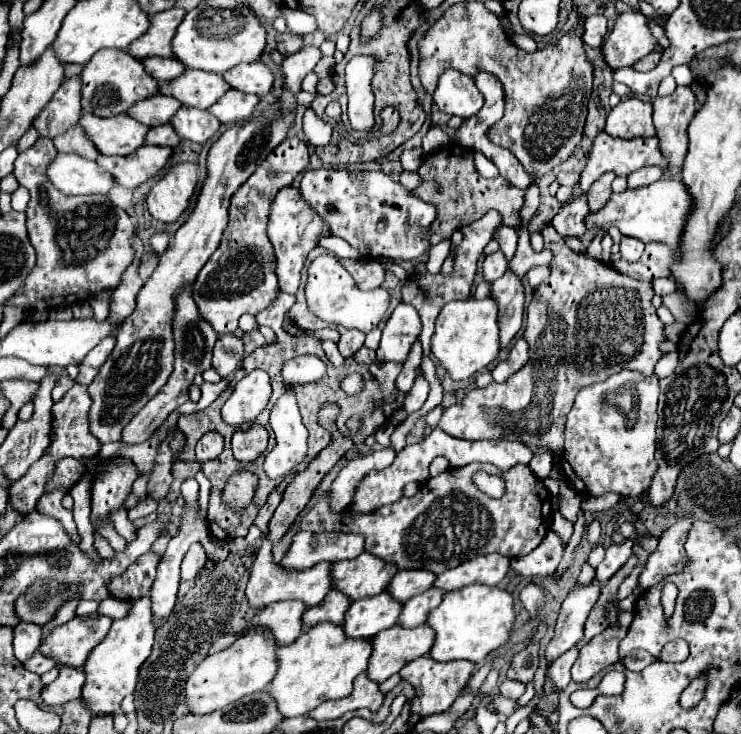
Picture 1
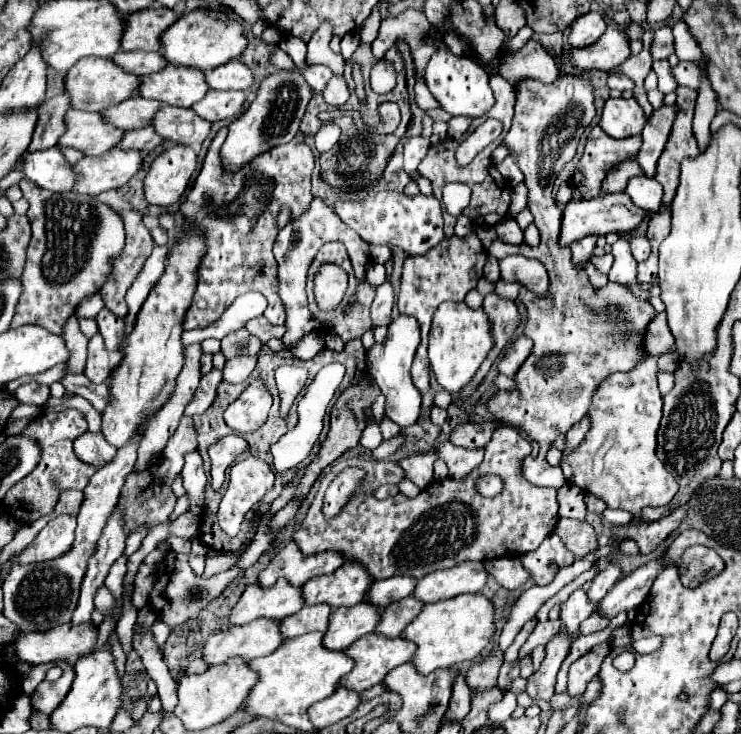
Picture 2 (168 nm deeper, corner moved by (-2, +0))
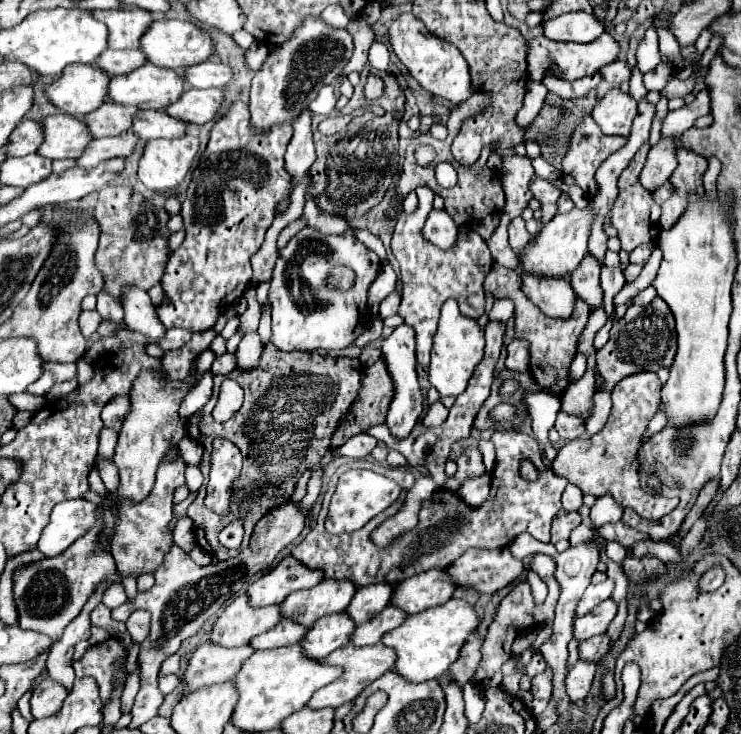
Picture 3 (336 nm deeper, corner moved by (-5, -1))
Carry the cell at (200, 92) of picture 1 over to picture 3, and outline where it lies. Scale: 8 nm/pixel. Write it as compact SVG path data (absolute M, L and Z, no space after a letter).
M144 64L130 74L116 76L108 86L112 102L138 106L140 110L164 110L166 106L178 102L182 90L182 74L154 64Z

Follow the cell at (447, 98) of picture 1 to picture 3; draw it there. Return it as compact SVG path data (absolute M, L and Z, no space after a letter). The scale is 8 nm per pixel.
M412 12L400 14L396 22L390 26L390 44L396 56L400 58L400 62L408 68L410 76L414 76L418 84L430 94L446 98L454 104L462 104L474 96L476 90L472 86L470 68L468 68L468 62L462 58L460 50L452 48L450 42L440 40L434 34L430 34L426 26Z

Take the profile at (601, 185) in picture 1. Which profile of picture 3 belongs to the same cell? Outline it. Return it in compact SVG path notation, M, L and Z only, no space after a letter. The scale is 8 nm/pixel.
M660 140L650 150L650 154L646 158L646 164L640 172L640 184L646 190L654 190L656 186L668 182L670 174L678 166L674 150L676 150L676 142L672 142L672 140Z

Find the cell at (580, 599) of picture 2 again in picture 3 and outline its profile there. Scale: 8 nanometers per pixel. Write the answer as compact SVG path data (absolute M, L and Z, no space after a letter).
M536 554L534 556L534 572L548 584L548 598L544 600L542 606L534 606L532 604L532 594L530 594L530 586L528 582L522 582L522 584L516 584L514 590L500 602L500 608L494 616L494 622L490 624L488 628L488 634L484 638L484 644L482 644L482 662L478 666L478 672L474 676L474 680L478 682L478 686L500 686L502 682L502 664L512 656L510 654L510 648L512 648L512 642L516 640L518 632L526 632L530 630L532 626L540 624L540 622L552 622L554 620L554 608L556 608L556 602L558 602L558 594L560 594L560 586L558 582L554 582L554 558L546 556L546 554Z

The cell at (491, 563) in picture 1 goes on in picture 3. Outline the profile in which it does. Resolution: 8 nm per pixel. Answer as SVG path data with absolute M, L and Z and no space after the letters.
M428 570L426 574L416 574L414 578L406 578L406 582L400 582L394 588L392 604L406 610L408 614L416 614L416 612L422 612L422 610L432 608L432 606L442 606L446 600L452 598L452 594L456 590L458 590L458 584L452 582L450 574L444 574L442 570Z

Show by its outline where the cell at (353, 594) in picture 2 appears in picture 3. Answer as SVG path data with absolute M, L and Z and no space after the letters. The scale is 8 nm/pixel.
M322 580L318 586L290 594L282 604L284 618L292 618L302 626L312 626L318 618L334 612L344 612L356 594L352 582Z

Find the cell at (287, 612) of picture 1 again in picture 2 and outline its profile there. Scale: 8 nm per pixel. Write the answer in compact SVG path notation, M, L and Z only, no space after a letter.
M251 621L251 625L229 627L227 631L211 635L203 647L203 661L207 665L219 665L233 657L251 661L273 653L281 643L277 621Z

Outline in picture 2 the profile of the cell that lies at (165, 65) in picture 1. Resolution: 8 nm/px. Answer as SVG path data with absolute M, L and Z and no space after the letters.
M119 51L111 57L111 61L119 65L123 71L133 75L155 73L155 69L163 69L163 65L167 65L161 53L145 53L145 51L129 51L129 53Z

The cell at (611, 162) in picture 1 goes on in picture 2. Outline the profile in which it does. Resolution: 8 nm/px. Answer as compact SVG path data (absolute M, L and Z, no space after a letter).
M595 125L585 143L583 157L577 163L573 173L573 185L581 191L585 199L593 199L601 195L601 181L605 173L619 161L627 157L635 157L639 153L641 137L627 137L627 139L613 139L599 125Z

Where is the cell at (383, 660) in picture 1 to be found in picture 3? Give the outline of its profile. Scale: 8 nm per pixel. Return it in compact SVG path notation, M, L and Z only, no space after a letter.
M374 644L374 646L344 646L344 648L338 648L334 650L330 656L326 656L326 660L322 660L326 664L332 664L332 666L342 666L344 668L344 674L334 680L332 684L324 686L322 690L318 690L308 706L310 708L338 708L342 706L344 702L350 702L354 700L368 684L372 684L374 680L378 680L384 672L390 670L390 666L394 666L394 650L390 650L388 646L382 646L382 644Z

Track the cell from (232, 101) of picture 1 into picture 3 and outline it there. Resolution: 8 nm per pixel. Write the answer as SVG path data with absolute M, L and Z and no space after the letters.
M188 88L178 102L166 108L166 112L174 118L202 126L218 114L222 100L224 100L224 90L220 88L208 88L208 90Z

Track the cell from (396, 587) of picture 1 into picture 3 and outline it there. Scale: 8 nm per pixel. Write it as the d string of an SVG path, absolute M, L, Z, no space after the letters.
M392 586L358 588L346 612L354 618L356 624L368 622L370 618L374 618L374 614L378 614L378 610L384 610L390 604L392 594L394 594Z

